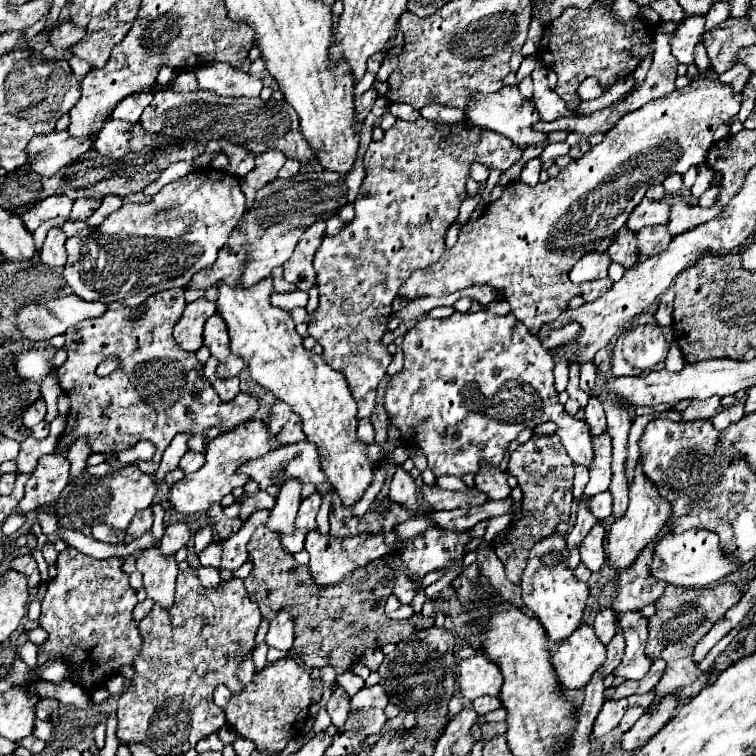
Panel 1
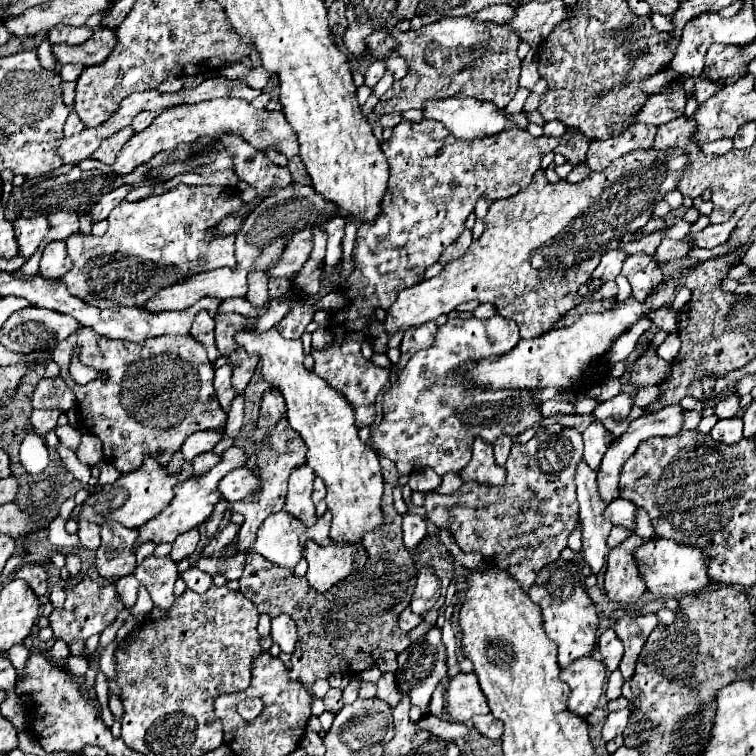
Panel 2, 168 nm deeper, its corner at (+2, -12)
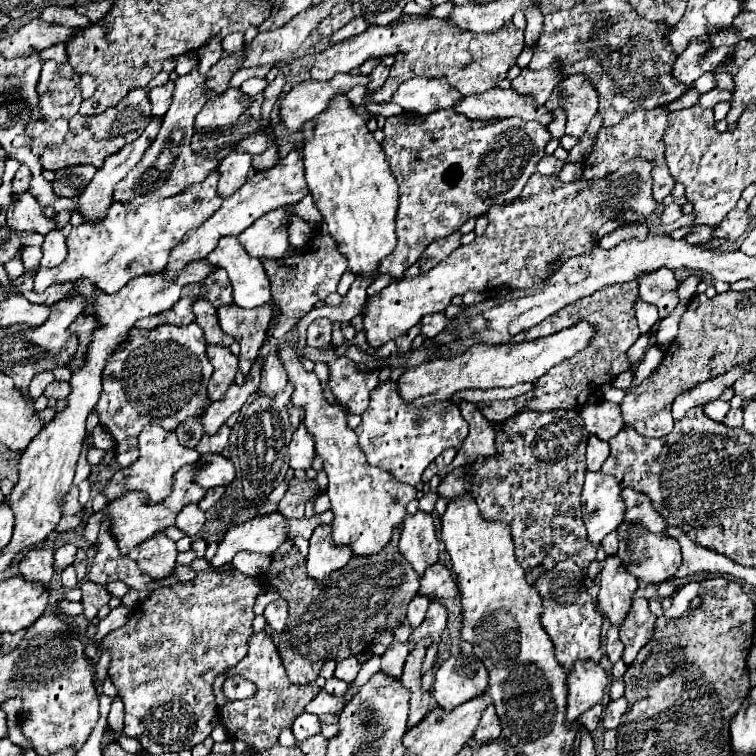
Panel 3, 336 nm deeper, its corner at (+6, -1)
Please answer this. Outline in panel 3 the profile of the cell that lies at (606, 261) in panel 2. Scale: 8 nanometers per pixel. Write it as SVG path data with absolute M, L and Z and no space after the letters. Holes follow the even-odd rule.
M643 223L625 225L625 227L617 227L615 231L607 233L607 235L599 241L599 245L601 245L601 247L613 247L613 245L617 245L617 243L621 243L621 241L631 241L631 239L643 241L647 235L649 235L649 229L647 229Z

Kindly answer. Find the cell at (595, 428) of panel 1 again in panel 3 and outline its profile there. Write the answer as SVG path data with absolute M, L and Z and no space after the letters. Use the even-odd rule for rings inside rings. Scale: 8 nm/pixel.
M589 435L587 453L585 453L585 457L587 457L587 469L589 471L599 471L601 465L605 463L607 455L609 455L609 445L605 441L601 441L599 437Z

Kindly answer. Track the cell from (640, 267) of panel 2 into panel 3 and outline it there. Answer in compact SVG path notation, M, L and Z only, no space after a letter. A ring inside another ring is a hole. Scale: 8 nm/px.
M659 269L657 273L645 273L645 277L637 277L639 283L639 297L647 303L653 303L659 309L659 319L665 319L667 315L671 315L675 311L675 307L679 305L679 297L677 297L677 277L671 269Z

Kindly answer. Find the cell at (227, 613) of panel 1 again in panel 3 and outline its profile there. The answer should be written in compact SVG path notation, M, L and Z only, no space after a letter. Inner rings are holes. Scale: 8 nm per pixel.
M207 569L187 583L155 589L145 601L133 607L123 627L103 637L99 649L111 653L109 679L125 703L123 731L127 737L137 739L149 755L193 749L211 735L213 719L217 717L217 703L211 687L217 675L229 671L247 655L247 639L253 635L253 605L259 591L261 583L255 577L235 569L229 573Z

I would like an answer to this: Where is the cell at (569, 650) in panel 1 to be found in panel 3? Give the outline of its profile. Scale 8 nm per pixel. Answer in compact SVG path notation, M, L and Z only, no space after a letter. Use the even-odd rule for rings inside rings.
M577 661L567 673L567 719L575 721L581 713L601 701L607 673L597 661Z

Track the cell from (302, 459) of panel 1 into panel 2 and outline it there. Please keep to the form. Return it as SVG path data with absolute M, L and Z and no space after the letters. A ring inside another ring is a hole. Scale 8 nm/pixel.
M237 468L233 472L229 472L217 486L217 490L223 494L223 498L227 498L227 502L239 502L239 500L247 500L249 496L253 496L253 492L257 492L257 476L253 468Z

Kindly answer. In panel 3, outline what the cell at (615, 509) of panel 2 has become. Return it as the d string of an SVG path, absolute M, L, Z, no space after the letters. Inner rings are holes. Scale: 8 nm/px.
M623 489L623 501L625 501L625 517L623 517L625 521L643 525L651 533L663 535L663 529L667 527L667 523L651 507L651 501L645 493L639 493L639 491L633 491L633 489Z

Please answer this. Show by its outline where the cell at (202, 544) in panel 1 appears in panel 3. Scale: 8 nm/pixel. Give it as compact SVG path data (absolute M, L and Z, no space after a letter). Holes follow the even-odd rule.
M213 487L213 489L209 489L209 491L205 493L205 497L201 499L199 509L201 509L201 511L209 511L209 509L223 497L223 493L225 493L225 487Z

